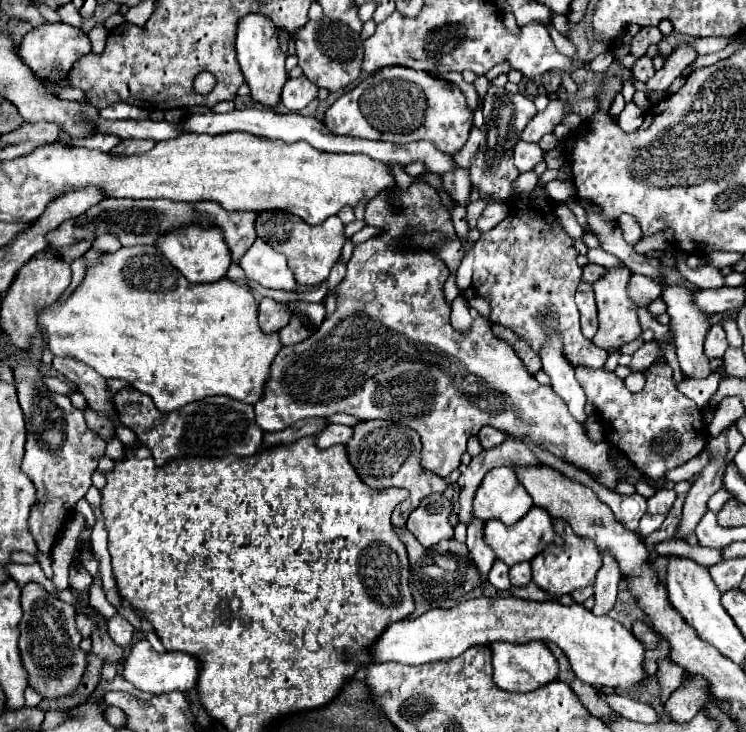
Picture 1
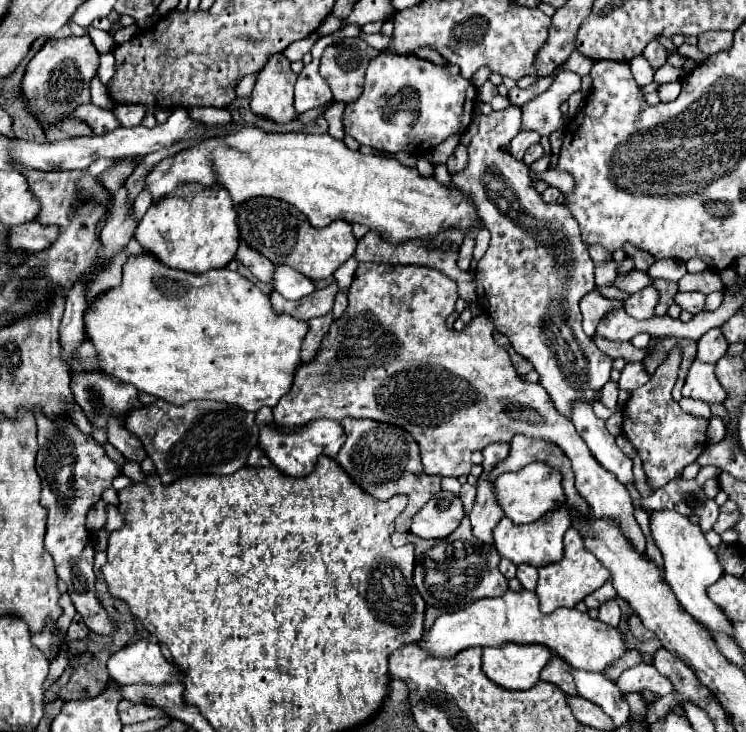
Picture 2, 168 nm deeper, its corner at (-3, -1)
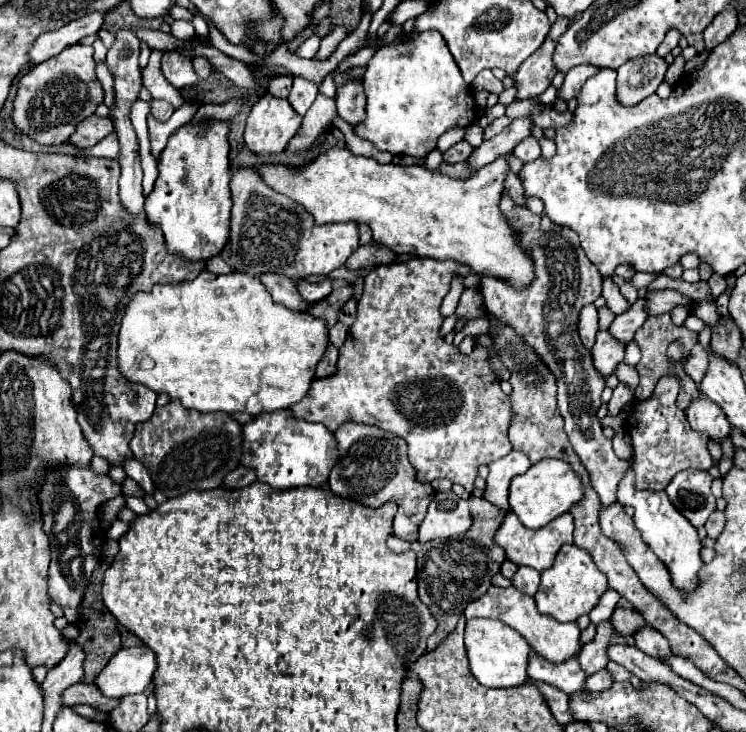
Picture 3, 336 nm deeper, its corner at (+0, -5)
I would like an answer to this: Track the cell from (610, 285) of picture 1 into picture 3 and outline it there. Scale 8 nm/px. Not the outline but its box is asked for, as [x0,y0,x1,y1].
[592,331,624,377]

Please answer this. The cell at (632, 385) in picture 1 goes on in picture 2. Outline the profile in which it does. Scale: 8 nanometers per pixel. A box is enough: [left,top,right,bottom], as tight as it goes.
[606,410,623,436]

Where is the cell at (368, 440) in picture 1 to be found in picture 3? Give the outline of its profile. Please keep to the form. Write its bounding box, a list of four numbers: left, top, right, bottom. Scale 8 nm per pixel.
[328,423,434,543]

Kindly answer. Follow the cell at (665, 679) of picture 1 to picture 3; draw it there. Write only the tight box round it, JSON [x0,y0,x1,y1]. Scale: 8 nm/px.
[634,627,672,659]

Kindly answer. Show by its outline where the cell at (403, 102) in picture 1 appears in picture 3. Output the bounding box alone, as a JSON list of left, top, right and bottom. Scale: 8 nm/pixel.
[354,31,476,157]

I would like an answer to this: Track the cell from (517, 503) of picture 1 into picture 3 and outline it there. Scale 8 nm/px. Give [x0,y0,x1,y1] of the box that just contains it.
[510,459,584,529]

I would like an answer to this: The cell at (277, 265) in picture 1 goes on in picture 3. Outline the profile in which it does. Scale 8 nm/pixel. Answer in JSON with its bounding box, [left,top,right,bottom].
[296,279,332,303]

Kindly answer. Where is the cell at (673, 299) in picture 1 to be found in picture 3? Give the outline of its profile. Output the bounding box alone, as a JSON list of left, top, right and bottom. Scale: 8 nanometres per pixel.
[686,393,730,443]

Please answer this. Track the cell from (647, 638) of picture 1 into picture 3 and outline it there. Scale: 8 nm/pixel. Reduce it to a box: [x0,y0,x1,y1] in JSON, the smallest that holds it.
[610,607,644,645]

